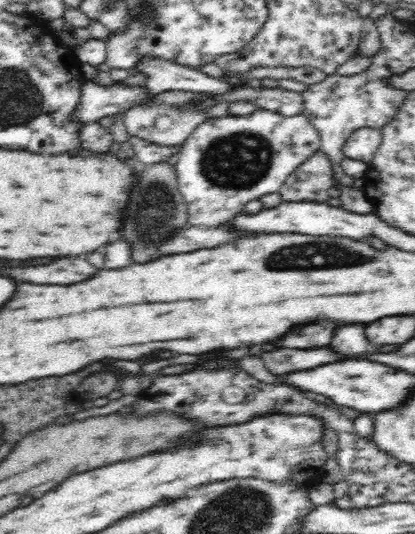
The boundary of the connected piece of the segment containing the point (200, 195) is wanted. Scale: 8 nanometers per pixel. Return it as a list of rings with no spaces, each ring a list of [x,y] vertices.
[[[255,109],[247,116],[205,120],[183,142],[174,166],[189,204],[189,224],[207,228],[229,224],[249,202],[276,194],[286,178],[319,150],[318,130],[305,114],[289,117]]]

